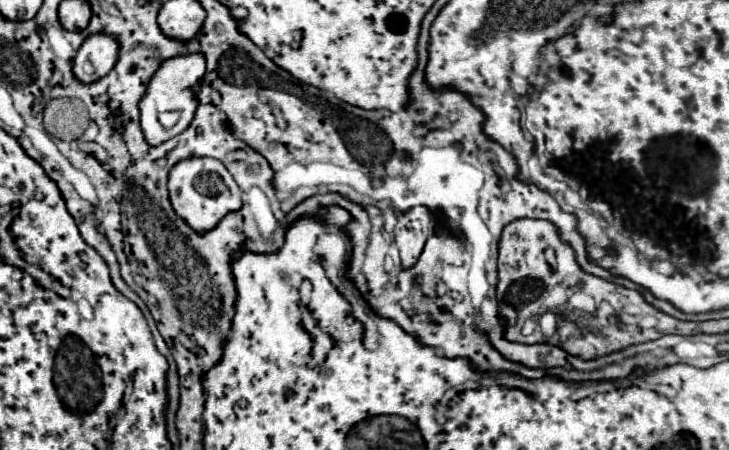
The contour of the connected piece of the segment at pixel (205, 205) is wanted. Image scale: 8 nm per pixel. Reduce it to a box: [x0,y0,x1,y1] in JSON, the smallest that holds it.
[169,157,241,233]

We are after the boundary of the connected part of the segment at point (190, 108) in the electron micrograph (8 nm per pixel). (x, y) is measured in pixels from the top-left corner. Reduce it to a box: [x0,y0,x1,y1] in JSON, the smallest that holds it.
[139,51,207,145]

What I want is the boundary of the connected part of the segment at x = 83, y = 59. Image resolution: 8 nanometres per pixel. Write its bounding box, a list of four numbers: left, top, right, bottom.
[73,33,119,83]

